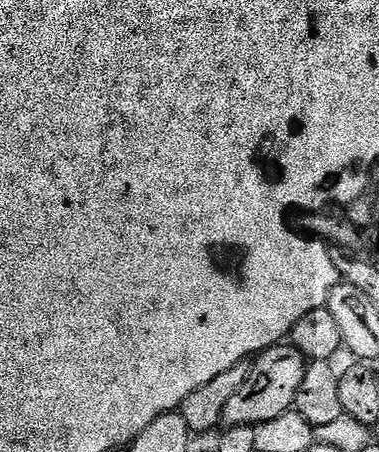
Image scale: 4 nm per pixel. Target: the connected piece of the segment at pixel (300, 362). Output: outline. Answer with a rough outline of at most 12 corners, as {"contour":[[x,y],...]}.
{"contour":[[269,347],[224,405],[226,427],[273,421],[291,410],[306,358]]}

